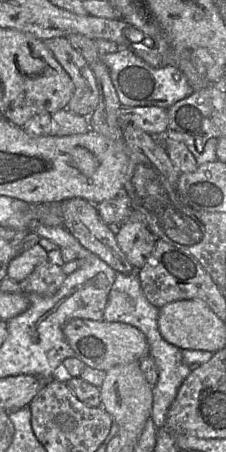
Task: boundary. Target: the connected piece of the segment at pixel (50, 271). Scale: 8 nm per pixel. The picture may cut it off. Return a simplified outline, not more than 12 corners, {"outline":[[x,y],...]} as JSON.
{"outline":[[46,261],[19,282],[24,292],[52,296],[66,277]]}

